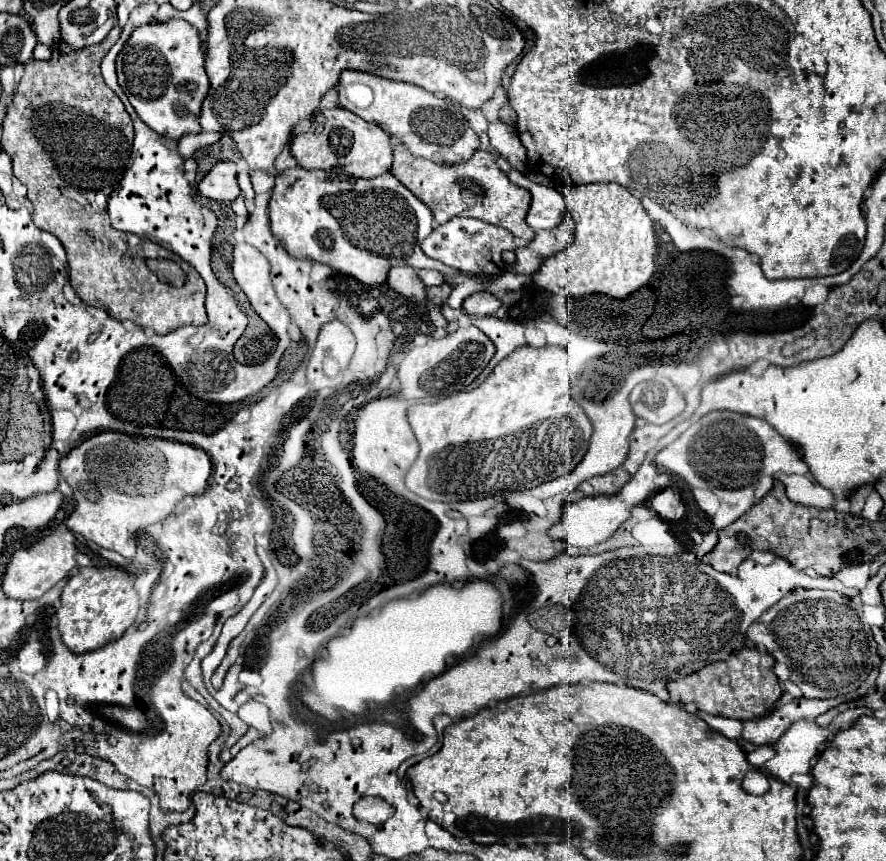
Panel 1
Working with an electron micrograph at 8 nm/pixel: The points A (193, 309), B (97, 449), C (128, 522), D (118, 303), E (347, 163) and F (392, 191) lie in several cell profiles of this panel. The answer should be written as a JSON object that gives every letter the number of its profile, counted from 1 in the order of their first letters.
{"A":1,"B":2,"C":2,"D":1,"E":3,"F":4}

